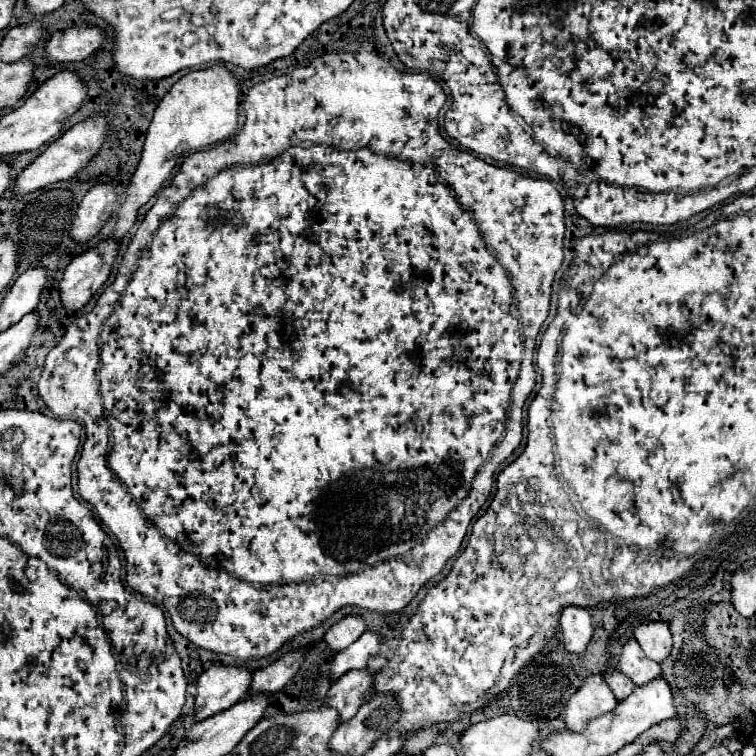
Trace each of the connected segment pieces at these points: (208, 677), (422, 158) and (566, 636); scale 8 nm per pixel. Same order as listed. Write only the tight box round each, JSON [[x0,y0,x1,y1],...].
[[195,665,251,721],[39,53,563,661],[561,607,593,655]]

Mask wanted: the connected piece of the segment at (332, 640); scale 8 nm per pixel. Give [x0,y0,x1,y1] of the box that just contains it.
[323,615,367,651]

